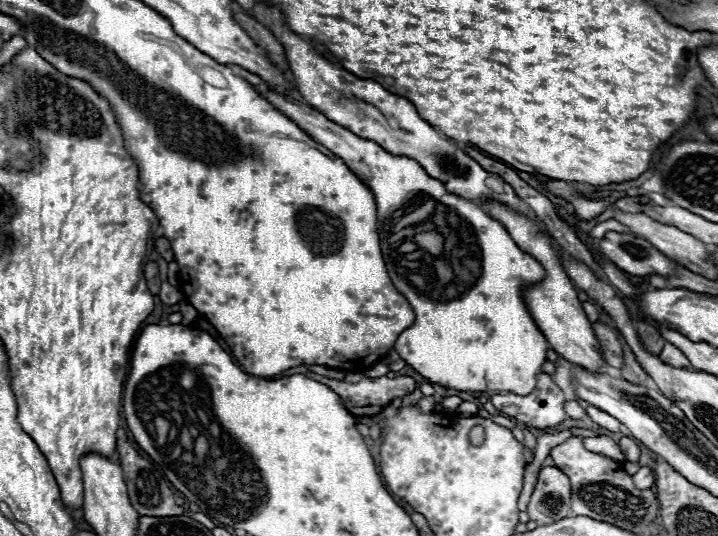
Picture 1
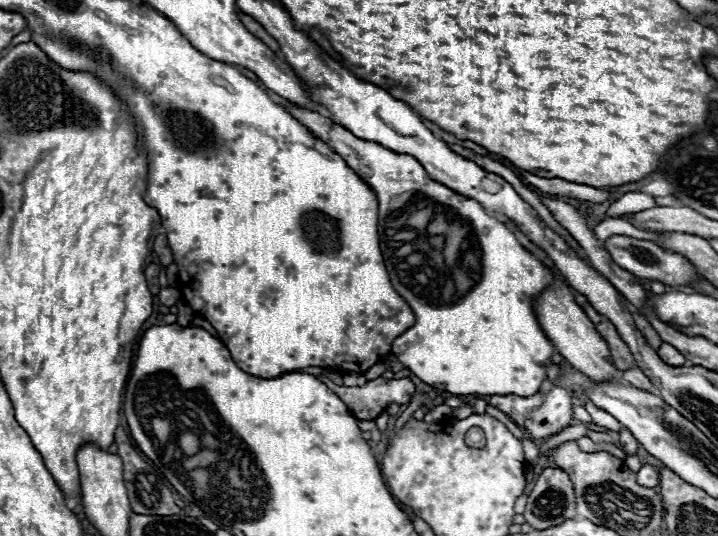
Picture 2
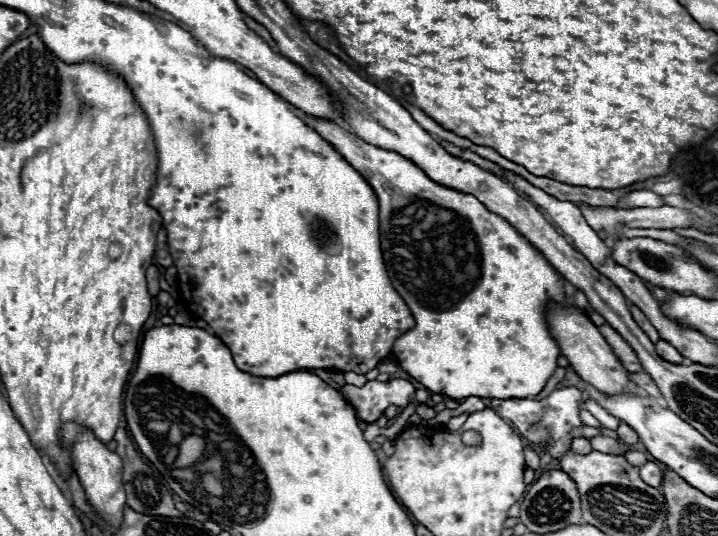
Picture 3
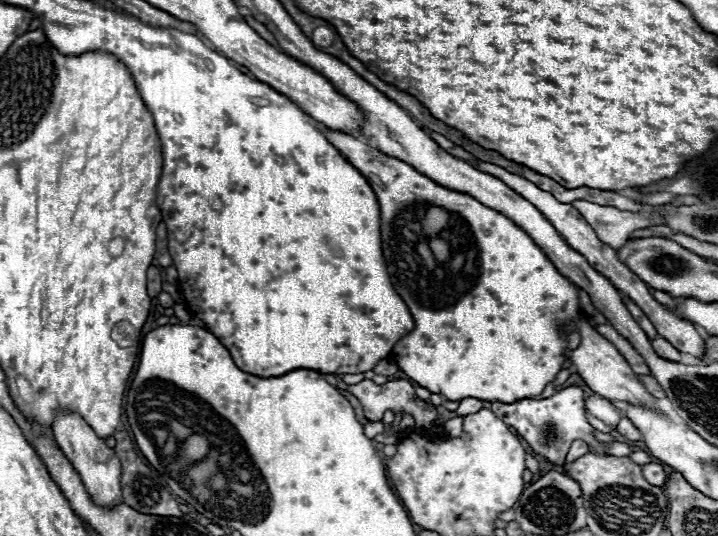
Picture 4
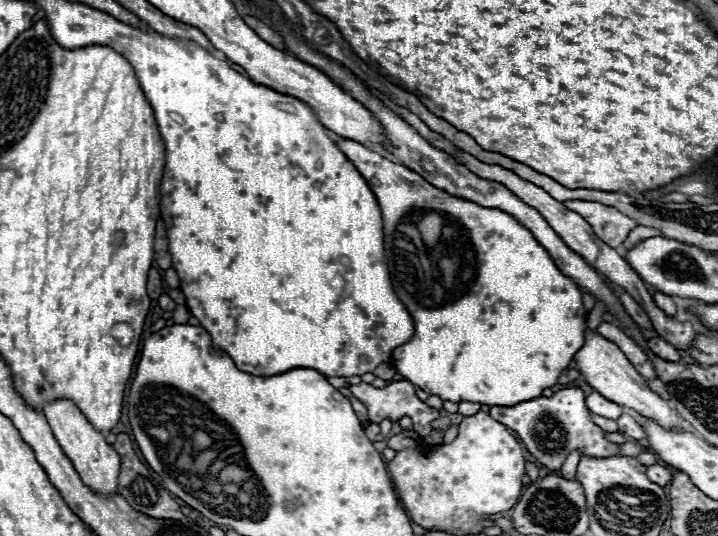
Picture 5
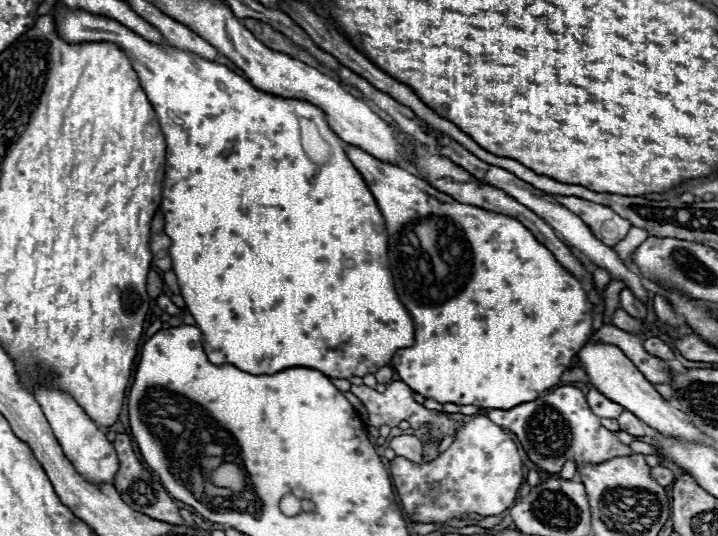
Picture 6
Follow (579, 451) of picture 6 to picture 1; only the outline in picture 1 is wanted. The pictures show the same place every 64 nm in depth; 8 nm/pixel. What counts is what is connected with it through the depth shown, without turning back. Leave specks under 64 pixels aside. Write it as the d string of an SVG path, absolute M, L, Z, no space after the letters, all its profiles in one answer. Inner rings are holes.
M540 372L536 380L536 388L528 396L520 396L514 392L496 394L496 408L528 428L556 428L568 418L562 408L566 398L548 374Z

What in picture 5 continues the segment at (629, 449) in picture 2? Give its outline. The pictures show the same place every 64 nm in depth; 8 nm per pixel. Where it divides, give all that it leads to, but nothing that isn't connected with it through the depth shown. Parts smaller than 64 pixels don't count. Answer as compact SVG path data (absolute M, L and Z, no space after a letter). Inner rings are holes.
M622 414L622 416L618 418L618 430L620 430L622 434L634 438L634 440L644 438L644 430L642 430L640 424L638 424L632 416L628 416L628 414Z

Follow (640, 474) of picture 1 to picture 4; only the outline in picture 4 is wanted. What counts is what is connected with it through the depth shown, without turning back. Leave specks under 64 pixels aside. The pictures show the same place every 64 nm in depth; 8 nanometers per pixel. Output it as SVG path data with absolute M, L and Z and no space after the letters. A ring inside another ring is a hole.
M654 462L644 464L642 474L652 486L664 486L664 482L666 482L666 472L664 472L664 468L660 464L654 464Z

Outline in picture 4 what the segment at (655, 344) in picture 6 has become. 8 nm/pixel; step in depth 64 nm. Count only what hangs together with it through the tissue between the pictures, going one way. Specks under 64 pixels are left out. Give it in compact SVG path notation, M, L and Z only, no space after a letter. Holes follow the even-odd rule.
M664 338L652 340L652 346L654 346L654 350L656 350L656 354L658 354L660 358L670 360L670 362L680 362L680 356L682 356L682 354L680 354L672 344L668 344Z

